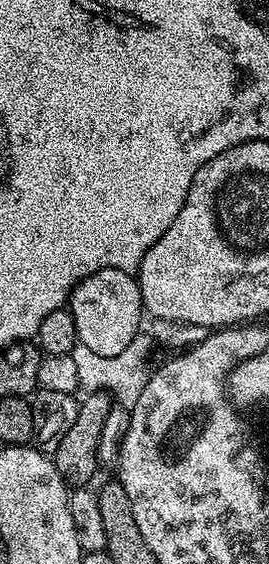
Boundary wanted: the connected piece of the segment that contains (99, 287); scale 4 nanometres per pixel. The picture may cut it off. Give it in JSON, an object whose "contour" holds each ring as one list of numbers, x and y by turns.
{"contour":[[103,269,79,281,71,291,70,308,77,342,86,344,100,356,120,355,126,351,131,340,141,332,140,320,146,317,140,282,126,269]]}

